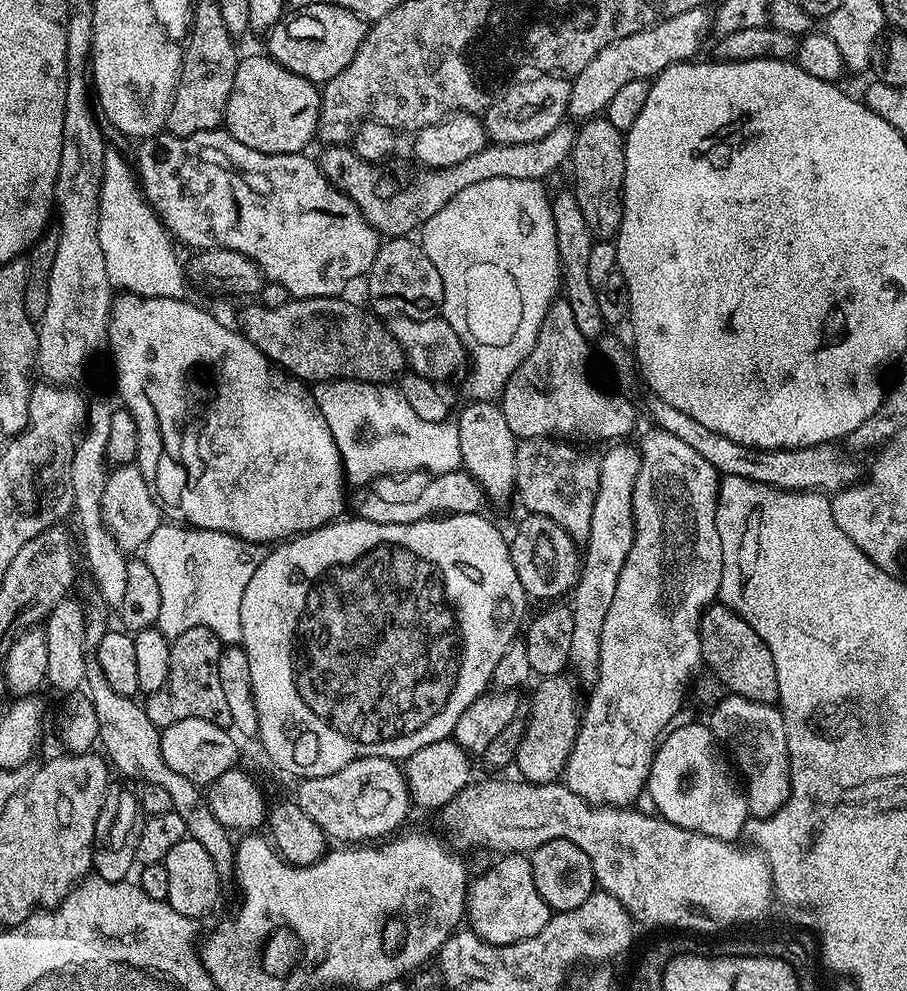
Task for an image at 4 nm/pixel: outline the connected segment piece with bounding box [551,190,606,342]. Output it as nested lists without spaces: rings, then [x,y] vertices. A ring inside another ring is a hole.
[[[572,190],[560,192],[551,197],[552,217],[554,218],[554,230],[558,242],[558,254],[560,255],[560,282],[562,285],[562,298],[571,307],[575,324],[588,341],[595,341],[595,336],[600,336],[606,330],[601,311],[598,310],[597,287],[592,285],[589,279],[589,257],[594,239],[590,232],[586,219],[582,216],[582,209],[576,201]]]

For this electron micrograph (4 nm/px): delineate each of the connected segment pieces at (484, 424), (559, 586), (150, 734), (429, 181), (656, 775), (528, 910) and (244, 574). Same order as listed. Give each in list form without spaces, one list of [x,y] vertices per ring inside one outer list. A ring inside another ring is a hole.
[[[472,400],[460,412],[460,420],[455,421],[458,429],[460,463],[463,471],[474,478],[481,492],[489,501],[504,504],[516,491],[516,446],[514,435],[506,422],[499,403],[490,400]]]
[[[531,514],[525,515],[523,518],[525,520],[517,526],[516,533],[510,536],[508,546],[510,558],[514,562],[514,570],[518,573],[518,582],[522,582],[524,595],[531,598],[533,601],[559,601],[556,599],[558,599],[563,592],[564,595],[571,593],[572,587],[578,582],[578,578],[580,577],[580,565],[582,563],[581,549],[578,547],[577,541],[572,540],[570,534],[566,534],[566,530],[562,530],[562,526],[558,526],[558,522],[554,522],[545,516],[533,516]]]
[[[89,658],[86,662],[86,674],[84,675],[86,685],[86,695],[92,701],[94,711],[98,716],[98,736],[99,747],[106,757],[109,765],[116,768],[124,776],[129,776],[132,782],[142,784],[153,784],[162,786],[170,794],[172,811],[177,812],[186,822],[186,830],[191,839],[202,842],[202,846],[210,854],[210,859],[214,861],[214,870],[221,878],[228,878],[233,875],[236,867],[236,849],[233,837],[229,829],[214,818],[208,809],[208,801],[205,793],[201,791],[197,784],[182,778],[182,774],[174,774],[170,766],[162,758],[162,748],[160,746],[161,729],[157,728],[154,722],[144,713],[143,707],[131,696],[118,694],[111,689],[110,682],[106,682],[106,674],[102,674],[102,666],[94,658]]]
[[[565,122],[550,130],[546,138],[538,142],[522,142],[521,144],[494,144],[489,143],[478,154],[470,154],[470,158],[464,158],[449,168],[424,168],[415,176],[414,173],[400,172],[395,176],[392,172],[383,172],[380,164],[366,162],[356,151],[348,146],[328,146],[323,149],[324,153],[318,156],[320,169],[324,176],[340,192],[344,192],[358,206],[360,213],[370,222],[370,226],[376,229],[381,237],[408,236],[415,233],[429,218],[438,214],[458,190],[466,190],[466,186],[474,186],[478,182],[486,182],[486,178],[526,178],[527,180],[547,181],[551,172],[556,172],[560,167],[569,163],[572,148],[575,145],[577,129]]]
[[[693,722],[686,726],[672,728],[657,745],[652,757],[651,770],[648,772],[646,790],[657,806],[658,814],[672,825],[706,834],[707,837],[718,838],[720,841],[733,843],[742,836],[750,820],[748,800],[744,796],[741,785],[735,777],[728,774],[728,762],[719,745],[705,723]]]
[[[501,855],[481,876],[471,877],[466,924],[479,940],[488,944],[513,944],[534,938],[552,915],[552,909],[542,902],[542,894],[538,894],[538,886],[534,886],[532,862],[527,855]]]
[[[162,522],[142,549],[142,558],[150,566],[161,591],[156,627],[173,640],[187,630],[206,626],[221,643],[239,645],[242,642],[242,597],[267,553],[263,545],[239,539],[228,532]]]

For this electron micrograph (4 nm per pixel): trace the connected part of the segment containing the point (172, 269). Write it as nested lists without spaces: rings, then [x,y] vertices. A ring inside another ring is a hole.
[[[114,146],[106,147],[98,218],[98,242],[102,242],[102,258],[106,258],[106,274],[121,293],[183,300],[189,295],[190,285],[185,265],[176,257],[177,245],[144,199],[137,173],[128,164]]]

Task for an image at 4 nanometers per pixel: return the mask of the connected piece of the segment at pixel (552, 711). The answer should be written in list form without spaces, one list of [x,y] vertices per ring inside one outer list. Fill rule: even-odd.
[[[567,675],[546,676],[539,682],[541,684],[532,692],[532,705],[528,708],[524,737],[516,751],[514,768],[529,784],[555,784],[568,765],[570,750],[580,729],[582,704],[576,701],[577,685]]]

